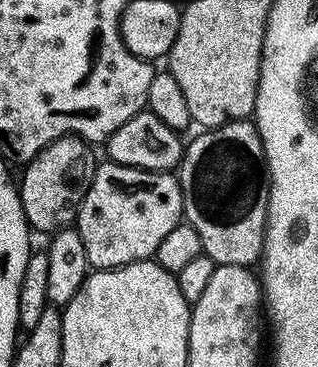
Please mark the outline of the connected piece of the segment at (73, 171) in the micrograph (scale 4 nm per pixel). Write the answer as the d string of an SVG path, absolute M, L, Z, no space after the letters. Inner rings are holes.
M78 137L55 139L26 164L23 183L18 184L19 200L27 218L27 226L36 232L54 233L70 228L76 222L79 206L95 175L97 158L92 144Z

